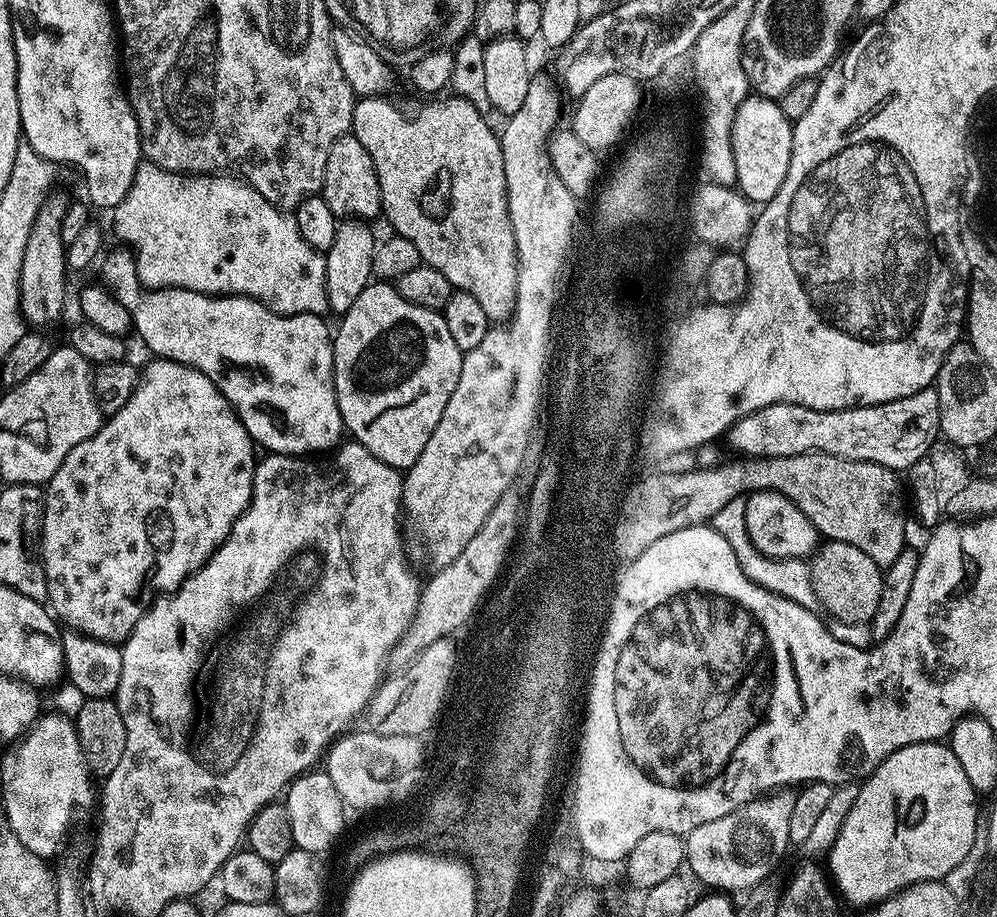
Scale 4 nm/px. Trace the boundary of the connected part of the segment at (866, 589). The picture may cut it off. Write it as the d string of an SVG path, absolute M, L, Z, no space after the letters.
M825 539L811 553L807 579L812 580L810 592L814 600L816 598L817 602L833 616L833 621L842 624L868 624L878 610L884 573L876 565L874 558L870 558L870 554L862 554L858 546Z

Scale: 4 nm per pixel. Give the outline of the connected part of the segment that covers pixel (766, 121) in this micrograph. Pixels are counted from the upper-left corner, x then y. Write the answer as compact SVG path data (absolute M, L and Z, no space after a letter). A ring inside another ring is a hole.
M749 95L738 105L736 116L732 119L732 149L736 163L736 184L740 195L753 205L763 206L770 198L774 198L774 194L778 194L786 178L786 170L790 166L793 127L793 121L788 120L786 114L782 114L780 105L775 99L763 100L760 96Z

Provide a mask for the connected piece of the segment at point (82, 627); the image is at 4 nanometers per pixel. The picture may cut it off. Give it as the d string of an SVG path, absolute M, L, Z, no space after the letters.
M152 358L152 361L139 373L136 389L130 402L126 402L126 406L111 413L93 436L74 446L74 450L66 454L62 466L58 466L58 470L46 485L38 548L42 553L44 573L48 579L47 603L51 611L61 621L64 619L71 631L79 632L80 635L88 636L92 640L104 640L107 644L115 645L127 640L146 611L146 603L144 604L143 598L140 597L149 587L149 584L144 581L144 572L161 570L162 562L170 562L170 569L186 566L186 570L191 574L197 568L201 568L204 561L228 539L234 522L252 503L252 479L258 463L258 455L256 456L255 451L257 452L254 441L249 436L244 423L236 415L231 402L220 393L218 386L214 386L214 382L210 382L206 374L202 374L188 364L179 364L177 360Z

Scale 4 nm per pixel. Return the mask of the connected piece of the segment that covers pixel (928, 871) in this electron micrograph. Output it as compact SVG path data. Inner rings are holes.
M929 742L926 744L911 744L902 750L898 750L894 754L890 754L884 761L872 771L872 775L859 785L857 800L853 804L853 808L846 817L844 825L841 828L842 834L851 834L852 832L876 832L876 840L884 843L884 868L888 868L888 884L900 884L903 888L907 888L909 884L918 884L921 880L943 881L944 876L953 870L970 851L970 846L974 843L975 826L978 821L976 815L976 799L978 793L972 788L966 772L962 768L961 762L952 753L951 747L944 742Z

